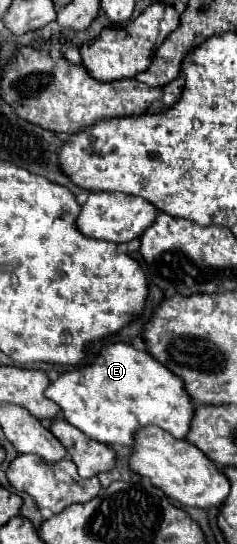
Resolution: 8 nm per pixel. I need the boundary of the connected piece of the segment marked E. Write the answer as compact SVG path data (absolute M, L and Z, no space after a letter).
M113 343L101 349L99 357L75 371L63 373L57 381L53 381L47 387L47 397L53 399L57 405L61 405L61 411L67 419L67 423L81 429L91 439L105 443L105 445L123 445L133 449L135 447L135 435L145 425L157 425L163 431L171 433L173 437L185 439L191 427L191 419L195 415L195 407L191 403L191 397L185 395L185 383L181 377L165 369L165 365L157 363L147 351L137 351L133 345L127 343Z

